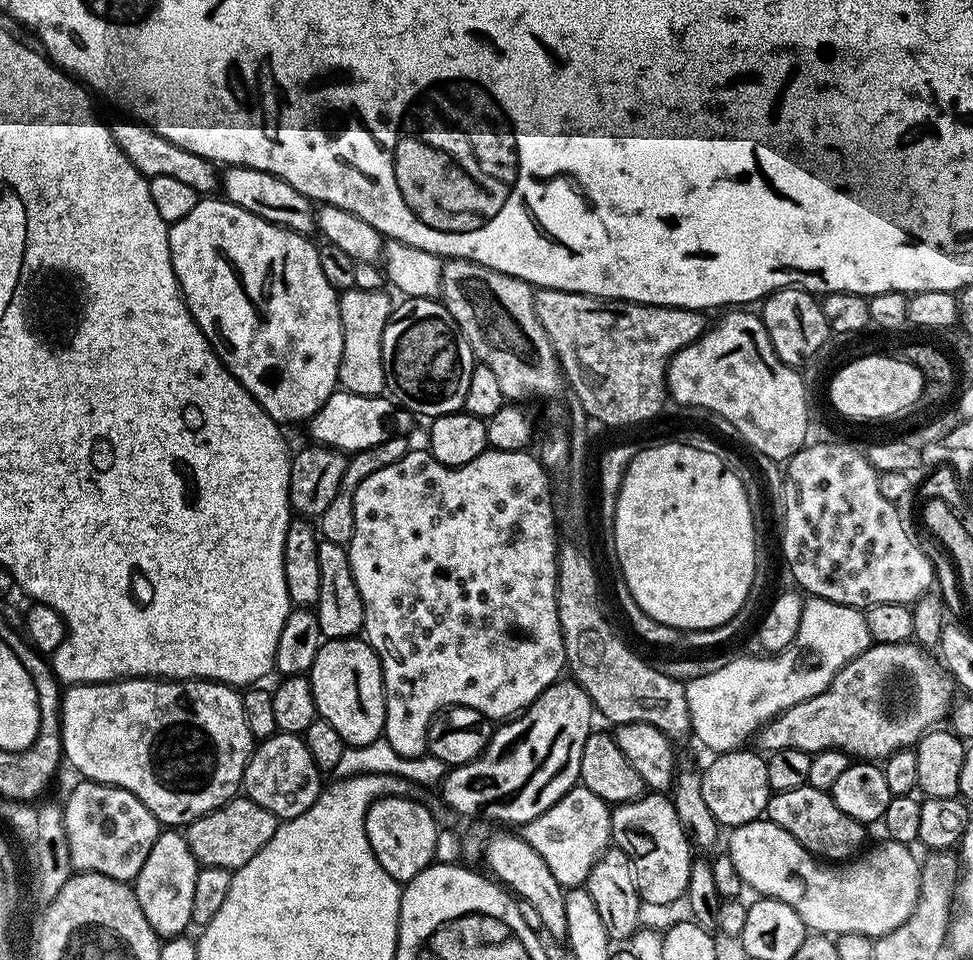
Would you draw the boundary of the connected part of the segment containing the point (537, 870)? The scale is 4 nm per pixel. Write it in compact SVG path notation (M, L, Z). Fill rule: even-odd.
M523 835L496 836L489 844L487 841L482 848L482 860L483 863L488 863L489 870L487 869L487 871L509 893L515 894L523 903L534 906L534 910L538 910L538 918L543 931L545 933L548 931L549 937L567 937L566 889L563 884L558 882L558 878L554 878L554 874L550 874L550 866L546 866L546 862L542 862L538 850L534 850L532 846L527 844Z

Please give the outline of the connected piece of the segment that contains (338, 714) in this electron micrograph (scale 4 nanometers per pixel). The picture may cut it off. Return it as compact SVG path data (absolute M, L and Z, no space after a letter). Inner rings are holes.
M325 639L318 650L318 658L314 658L310 679L317 717L330 722L330 726L342 734L345 745L362 747L383 737L386 718L384 675L380 659L367 639Z

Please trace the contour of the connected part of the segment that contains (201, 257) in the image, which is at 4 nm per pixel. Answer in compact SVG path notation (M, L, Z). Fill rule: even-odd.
M201 198L194 206L194 210L186 214L186 218L182 218L169 227L170 258L176 280L180 283L180 294L184 297L194 322L200 327L212 349L216 351L216 357L222 361L225 370L263 406L266 414L270 414L270 418L281 426L296 424L299 420L307 422L324 405L326 398L330 398L330 394L338 388L342 342L344 341L338 293L330 286L330 282L326 282L326 274L322 274L322 266L318 263L318 247L315 243L311 244L308 241L307 235L291 232L289 228L266 222L258 218L258 214L250 214L250 210L242 210L242 206L234 206L226 199L212 199L216 198Z

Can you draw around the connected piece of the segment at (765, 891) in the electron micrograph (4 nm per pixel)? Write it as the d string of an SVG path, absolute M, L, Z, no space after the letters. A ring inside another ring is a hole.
M767 818L746 822L731 829L727 836L726 855L734 862L734 870L738 870L744 885L753 888L757 897L786 902L786 906L793 908L798 918L802 918L805 929L813 933L862 934L873 938L885 936L905 924L920 901L921 861L918 856L916 860L909 845L885 839L884 844L877 848L869 847L863 854L847 862L825 862L807 852L789 832L782 830L782 826Z

